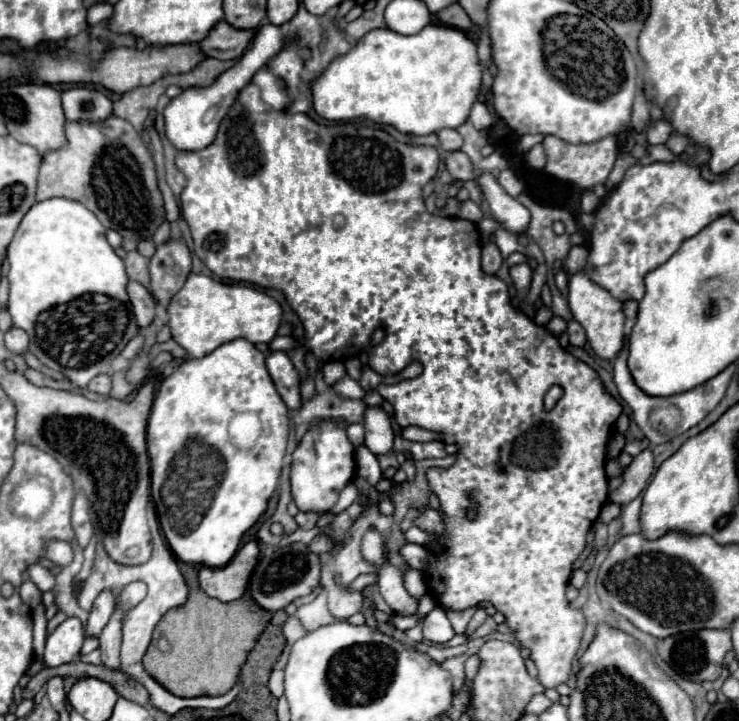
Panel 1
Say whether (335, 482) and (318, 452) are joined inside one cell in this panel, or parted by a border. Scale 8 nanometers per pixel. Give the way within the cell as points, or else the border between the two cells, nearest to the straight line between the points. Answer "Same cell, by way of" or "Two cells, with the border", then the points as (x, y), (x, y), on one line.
Same cell, by way of (319, 469)

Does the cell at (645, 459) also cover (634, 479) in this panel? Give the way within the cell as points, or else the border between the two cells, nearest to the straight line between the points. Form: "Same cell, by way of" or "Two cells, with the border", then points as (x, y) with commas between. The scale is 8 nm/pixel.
Same cell, by way of (639, 469)

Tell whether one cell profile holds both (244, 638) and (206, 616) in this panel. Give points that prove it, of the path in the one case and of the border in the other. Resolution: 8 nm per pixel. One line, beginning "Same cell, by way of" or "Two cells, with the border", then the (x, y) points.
Same cell, by way of (227, 621)

